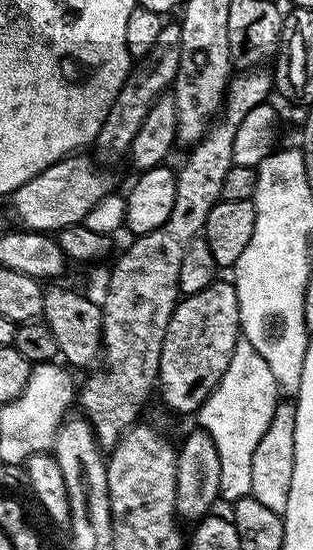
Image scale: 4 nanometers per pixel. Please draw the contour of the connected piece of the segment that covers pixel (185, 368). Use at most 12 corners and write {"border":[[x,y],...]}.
{"border":[[234,282],[184,295],[157,395],[194,416],[241,338]]}

